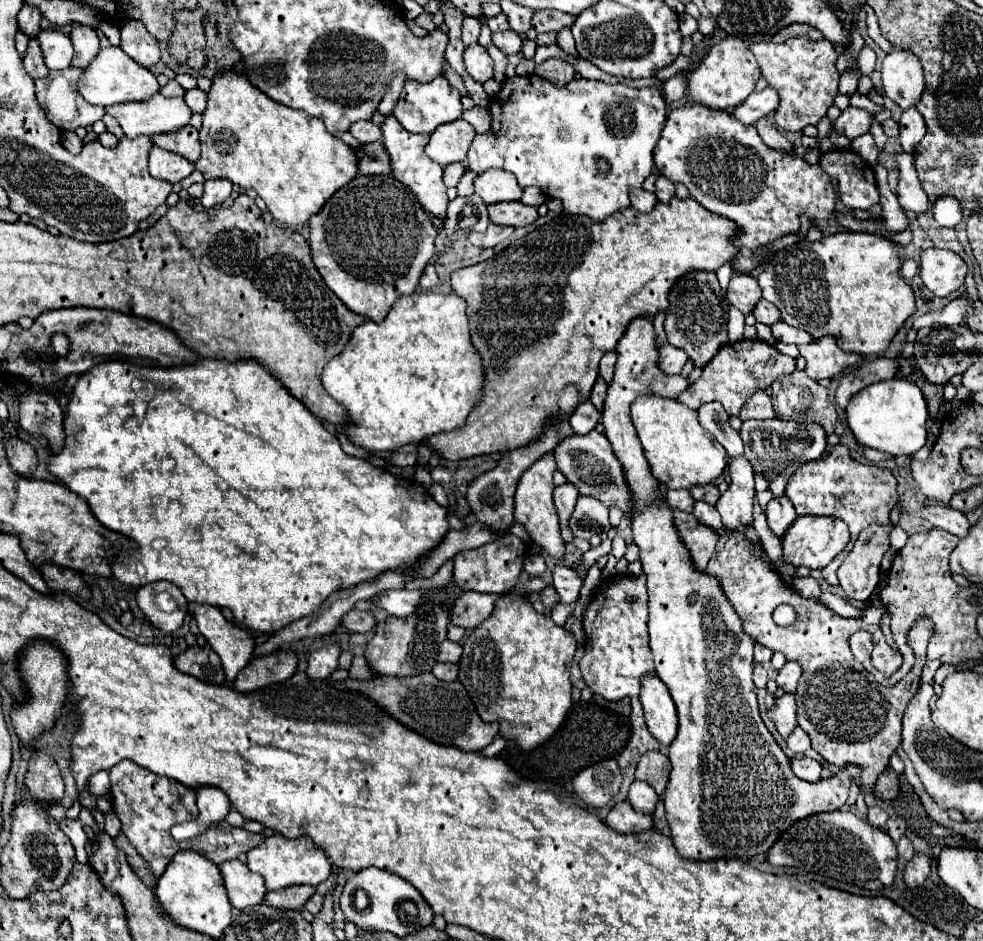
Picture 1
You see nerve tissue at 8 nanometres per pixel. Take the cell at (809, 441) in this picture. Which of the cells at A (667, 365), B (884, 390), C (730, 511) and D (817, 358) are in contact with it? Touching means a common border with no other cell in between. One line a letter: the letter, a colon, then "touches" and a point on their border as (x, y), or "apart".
A: apart
B: apart
C: touches (749, 462)
D: apart

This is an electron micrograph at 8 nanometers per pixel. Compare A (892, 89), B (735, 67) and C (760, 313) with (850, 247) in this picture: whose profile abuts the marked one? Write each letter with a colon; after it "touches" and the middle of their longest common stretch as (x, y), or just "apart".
A: apart
B: apart
C: touches (774, 305)

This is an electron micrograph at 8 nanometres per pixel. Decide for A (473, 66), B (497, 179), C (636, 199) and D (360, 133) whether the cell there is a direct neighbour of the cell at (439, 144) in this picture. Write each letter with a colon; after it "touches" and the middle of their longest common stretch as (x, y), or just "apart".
A: apart
B: apart
C: apart
D: apart

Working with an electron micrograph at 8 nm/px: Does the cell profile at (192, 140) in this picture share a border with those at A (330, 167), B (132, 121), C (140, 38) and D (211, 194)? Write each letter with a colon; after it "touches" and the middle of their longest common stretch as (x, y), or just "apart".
A: touches (199, 146)
B: touches (169, 131)
C: apart
D: apart

